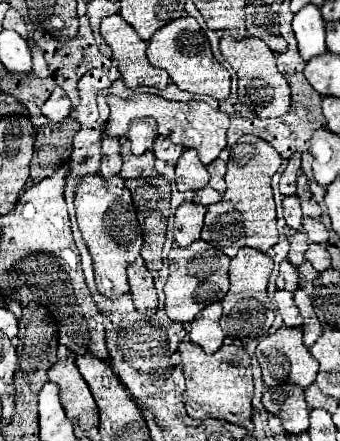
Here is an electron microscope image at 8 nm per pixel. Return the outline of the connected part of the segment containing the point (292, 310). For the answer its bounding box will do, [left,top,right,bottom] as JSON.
[276,290,302,328]

